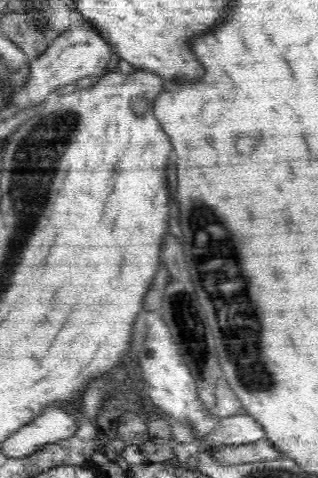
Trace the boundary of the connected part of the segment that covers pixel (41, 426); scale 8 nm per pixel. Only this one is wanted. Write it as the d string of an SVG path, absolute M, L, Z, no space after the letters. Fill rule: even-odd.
M48 406L40 416L36 416L31 423L24 424L20 430L8 436L4 440L3 455L8 458L28 458L32 454L38 454L46 444L54 444L56 441L66 440L77 429L77 420L73 418L75 412L67 412L57 406Z

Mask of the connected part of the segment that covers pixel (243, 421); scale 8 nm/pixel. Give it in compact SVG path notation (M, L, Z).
M234 415L220 419L218 426L212 430L212 434L208 434L204 448L224 445L239 446L264 439L266 439L266 431L252 416Z

